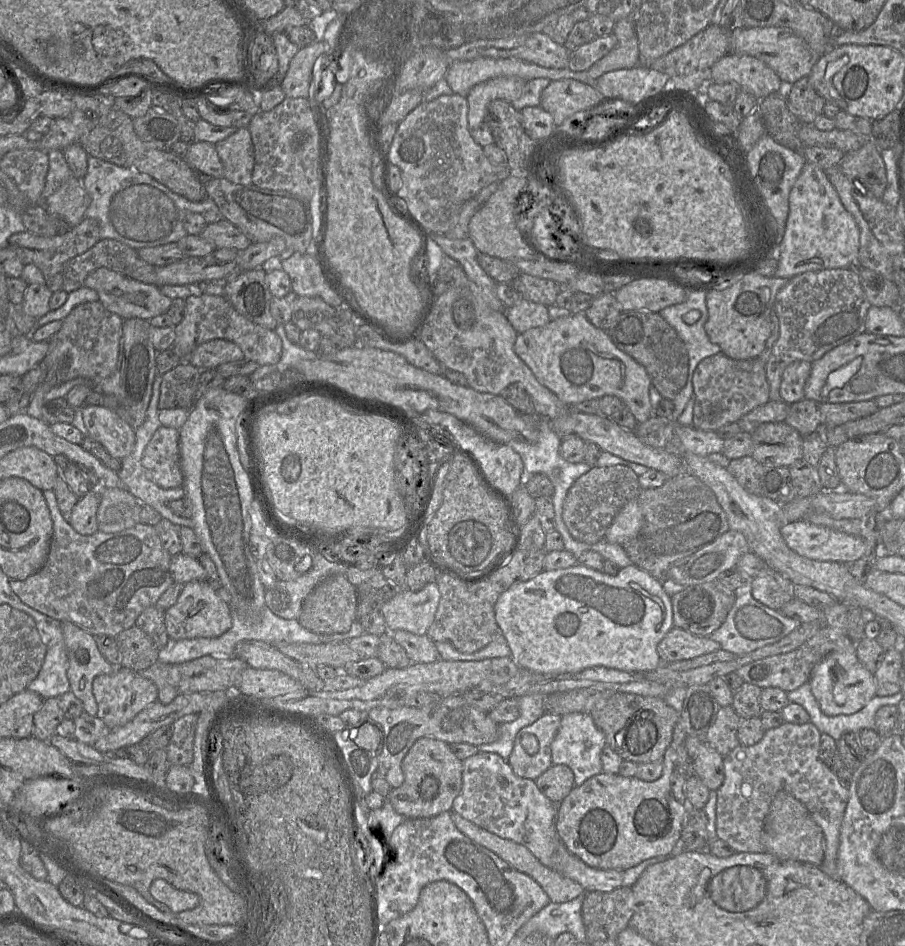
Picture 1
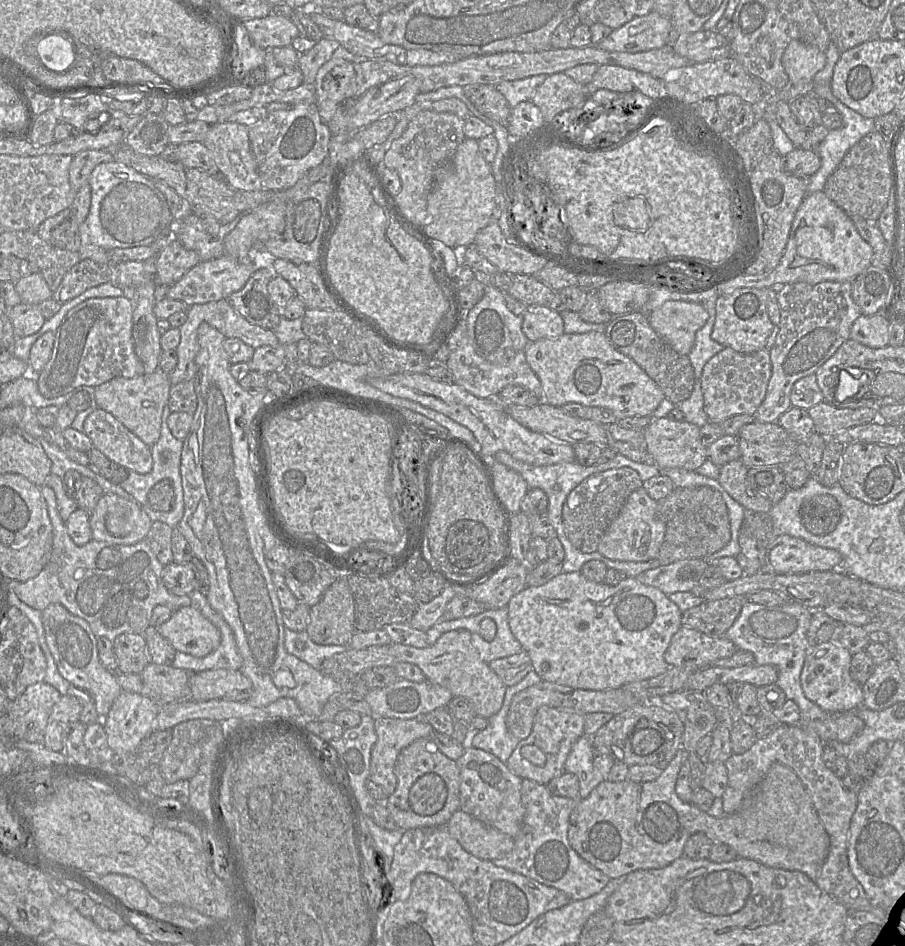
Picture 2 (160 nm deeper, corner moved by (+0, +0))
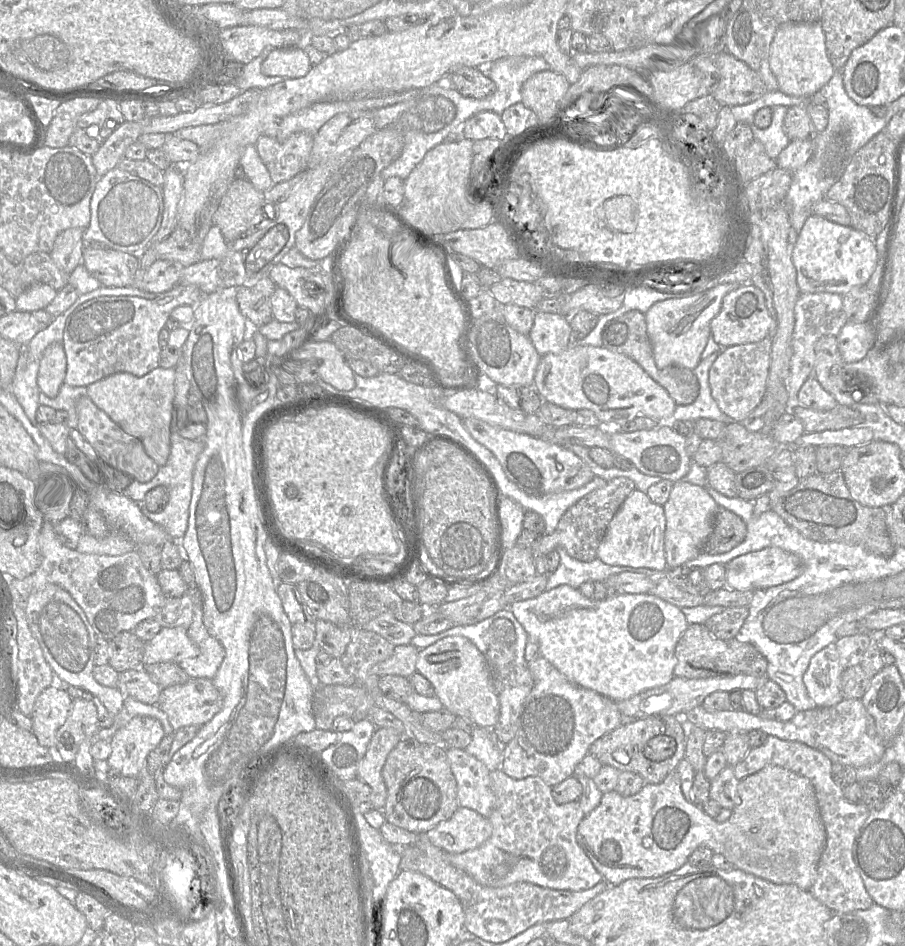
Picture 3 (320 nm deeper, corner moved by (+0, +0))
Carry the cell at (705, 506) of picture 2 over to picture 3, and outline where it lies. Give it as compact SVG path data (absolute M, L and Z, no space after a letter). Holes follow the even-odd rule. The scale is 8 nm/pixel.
M718 505L713 531L702 552L715 555L730 551L745 539L747 525L741 517Z

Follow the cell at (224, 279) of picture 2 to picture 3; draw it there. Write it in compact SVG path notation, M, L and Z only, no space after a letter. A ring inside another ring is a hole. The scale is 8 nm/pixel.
M177 284L154 299L102 296L84 302L69 316L64 328L62 346L67 360L64 384L87 387L119 372L142 377L159 367L162 349L159 333L172 310L179 306L195 307L203 297L197 286Z

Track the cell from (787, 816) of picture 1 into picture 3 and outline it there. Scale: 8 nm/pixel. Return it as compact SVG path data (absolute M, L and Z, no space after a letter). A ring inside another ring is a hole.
M776 765L766 766L760 771L747 776L738 783L739 803L732 809L731 816L725 822L719 823L709 817L702 807L687 800L681 790L680 775L677 770L670 772L659 784L645 784L643 788L632 796L622 796L613 790L602 795L600 804L589 814L585 815L580 822L576 839L580 847L591 860L595 869L603 876L603 879L610 885L619 885L630 878L657 878L681 868L688 862L691 853L698 847L707 847L713 853L723 855L734 868L772 882L774 884L792 884L802 890L810 890L817 876L818 863L821 853L826 844L826 829L822 821L819 807L816 800L815 790L810 780L790 770Z

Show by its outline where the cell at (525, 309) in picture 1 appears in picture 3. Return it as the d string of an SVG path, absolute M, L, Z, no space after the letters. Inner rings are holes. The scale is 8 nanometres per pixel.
M536 312L528 337L539 356L560 354L575 343L569 317L555 313Z

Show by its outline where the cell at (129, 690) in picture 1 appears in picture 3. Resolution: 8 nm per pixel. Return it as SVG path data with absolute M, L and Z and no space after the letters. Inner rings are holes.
M130 718L110 740L111 754L107 760L110 769L138 779L145 771L147 756L164 736L162 724L156 718Z

